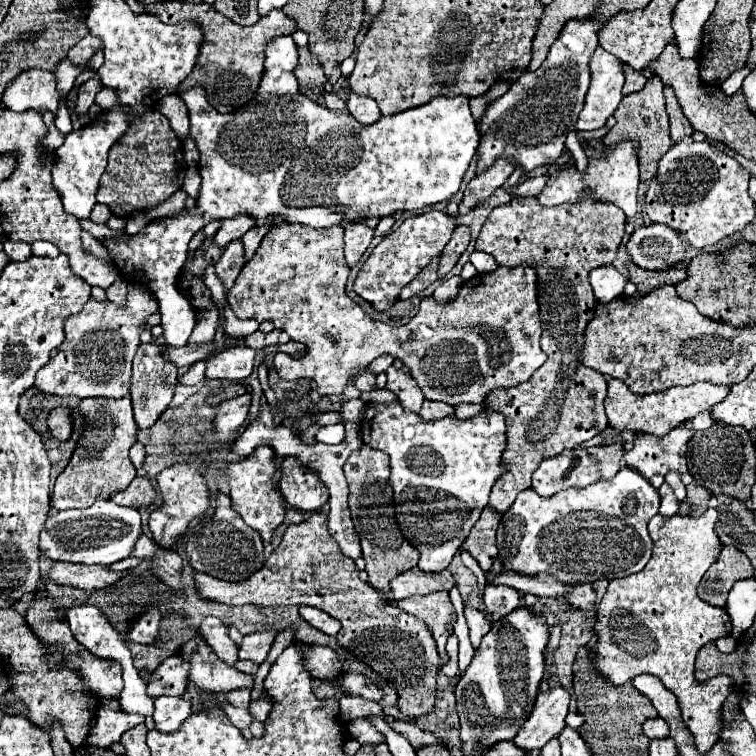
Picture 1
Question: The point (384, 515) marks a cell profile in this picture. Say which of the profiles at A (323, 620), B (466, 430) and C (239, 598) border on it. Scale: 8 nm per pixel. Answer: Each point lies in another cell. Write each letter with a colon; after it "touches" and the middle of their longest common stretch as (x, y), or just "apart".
A: apart
B: touches (393, 500)
C: touches (379, 594)

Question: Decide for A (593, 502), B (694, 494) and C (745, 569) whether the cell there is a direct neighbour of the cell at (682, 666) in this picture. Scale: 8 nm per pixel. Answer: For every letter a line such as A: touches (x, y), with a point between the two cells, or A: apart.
A: touches (650, 555)
B: touches (693, 516)
C: touches (700, 581)

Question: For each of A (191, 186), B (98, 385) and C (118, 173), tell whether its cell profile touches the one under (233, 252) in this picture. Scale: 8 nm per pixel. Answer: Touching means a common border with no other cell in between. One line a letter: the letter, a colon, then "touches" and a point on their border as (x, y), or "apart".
A: apart
B: apart
C: apart

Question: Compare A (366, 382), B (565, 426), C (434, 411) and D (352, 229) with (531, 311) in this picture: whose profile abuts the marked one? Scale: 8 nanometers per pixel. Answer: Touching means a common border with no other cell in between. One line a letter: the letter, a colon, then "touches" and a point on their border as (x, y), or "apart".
A: touches (356, 373)
B: touches (541, 327)
C: touches (439, 400)
D: touches (343, 248)

